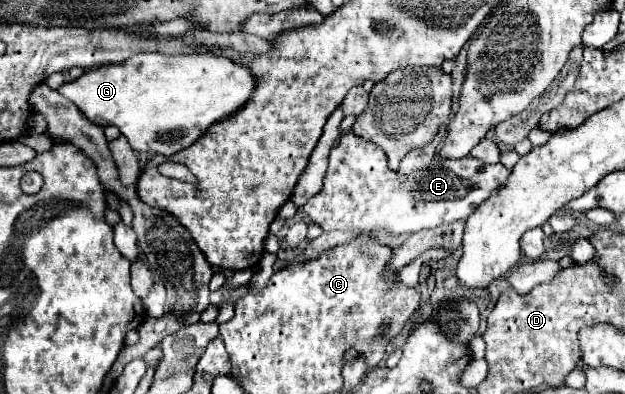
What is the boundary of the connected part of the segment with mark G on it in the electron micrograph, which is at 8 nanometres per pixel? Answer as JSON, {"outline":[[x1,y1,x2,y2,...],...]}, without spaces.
{"outline":[[137,53,119,65,97,67,83,73,79,79,63,83,59,93,71,99,79,111,95,125,115,125,135,151,153,151,173,155,195,143,209,125,233,115,243,107,255,89,255,77,249,69,233,63,231,59,199,53,199,55,163,55,163,53]]}

